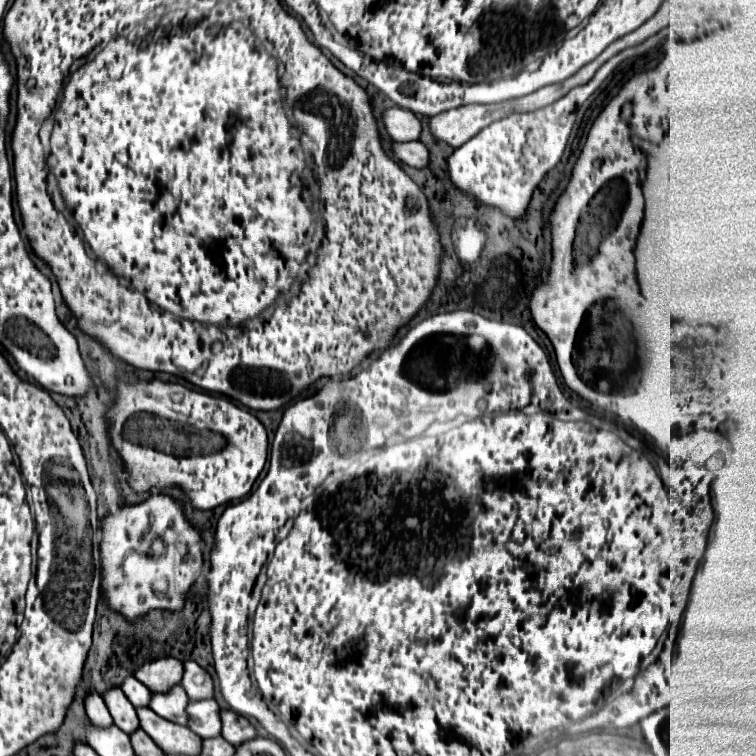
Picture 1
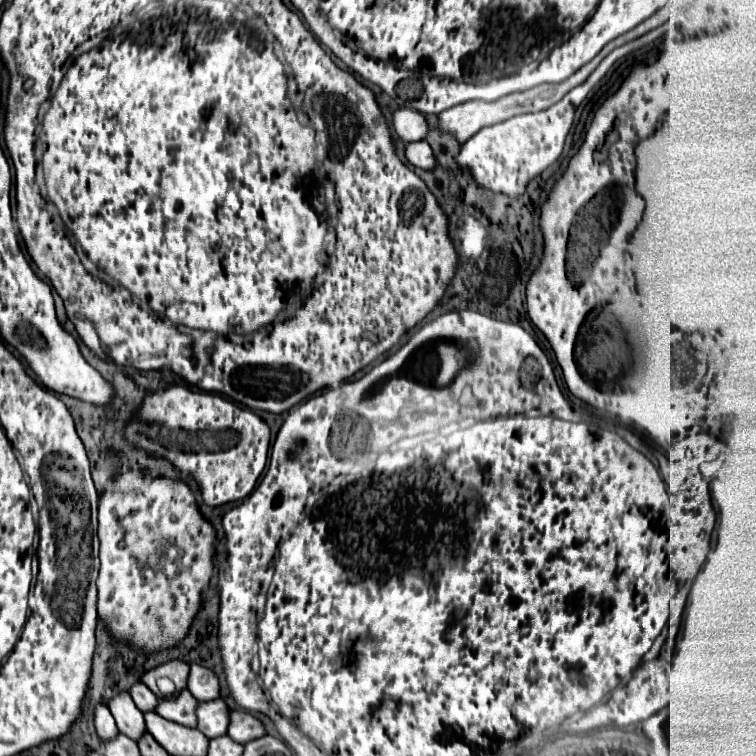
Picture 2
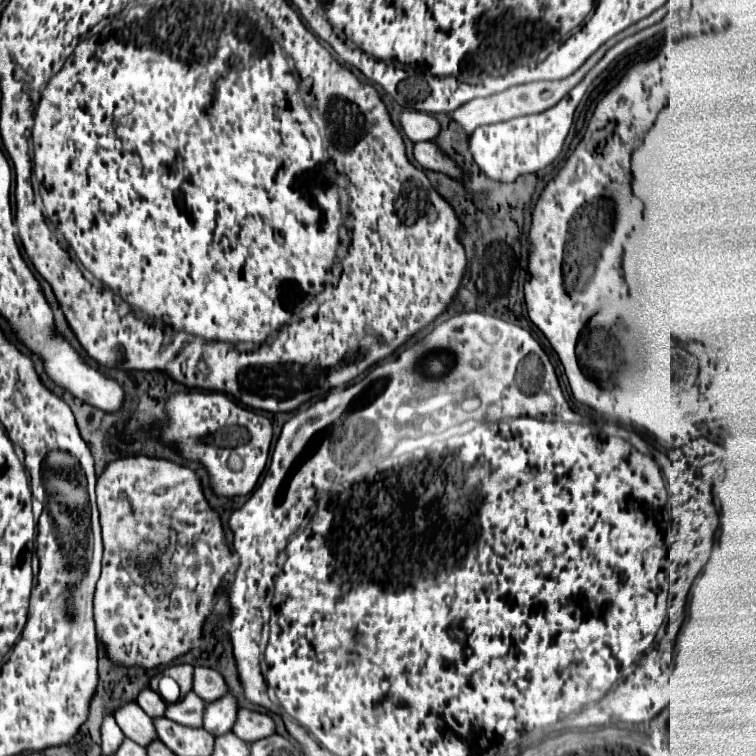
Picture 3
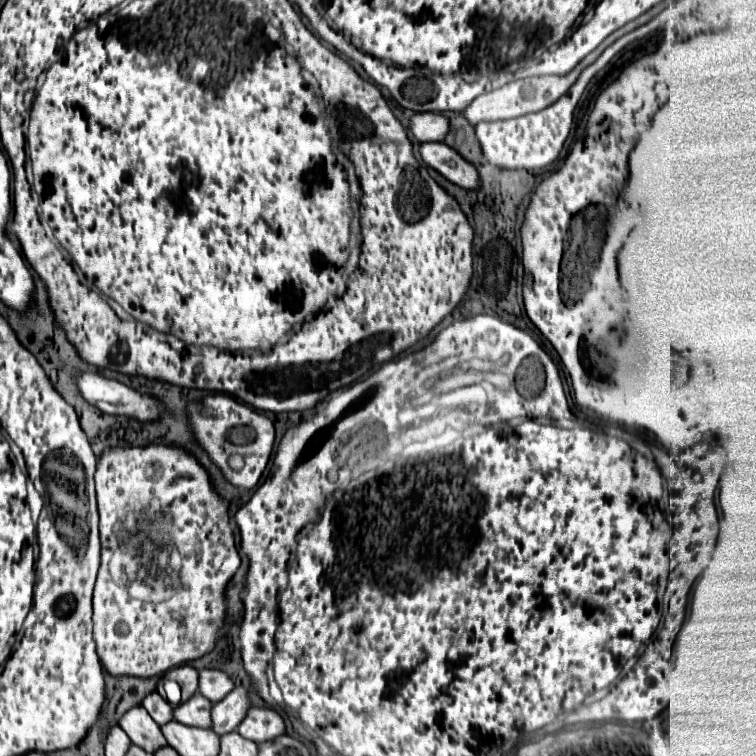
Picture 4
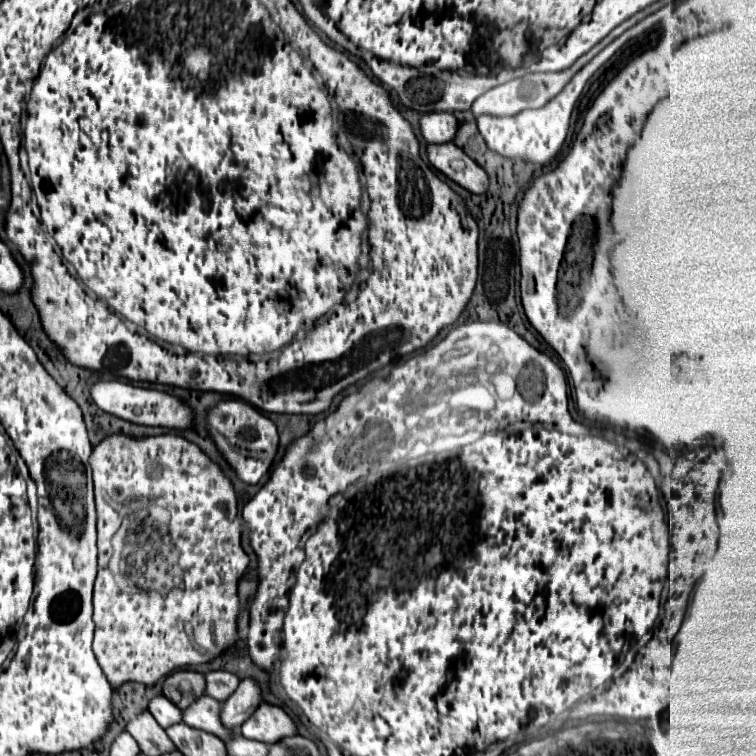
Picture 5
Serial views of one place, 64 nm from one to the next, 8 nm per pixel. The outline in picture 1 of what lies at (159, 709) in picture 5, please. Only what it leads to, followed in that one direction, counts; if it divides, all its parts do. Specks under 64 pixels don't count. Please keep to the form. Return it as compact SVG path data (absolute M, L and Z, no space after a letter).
M128 676L128 680L124 680L124 684L120 684L120 688L136 708L148 706L152 692L148 692L148 688L144 688L144 684L140 684L134 676Z

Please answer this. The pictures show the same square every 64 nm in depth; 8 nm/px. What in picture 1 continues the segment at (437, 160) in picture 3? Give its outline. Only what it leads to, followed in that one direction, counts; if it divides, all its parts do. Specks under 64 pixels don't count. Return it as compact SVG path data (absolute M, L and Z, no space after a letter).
M418 140L416 142L392 142L392 152L400 162L412 168L424 168L430 162L426 146Z

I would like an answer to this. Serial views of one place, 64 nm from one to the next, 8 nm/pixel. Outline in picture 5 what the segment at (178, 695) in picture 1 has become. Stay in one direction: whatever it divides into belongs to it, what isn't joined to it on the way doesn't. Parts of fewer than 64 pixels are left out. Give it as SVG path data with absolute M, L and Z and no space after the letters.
M204 694L192 706L188 706L188 708L182 710L182 722L188 724L188 726L192 726L192 728L198 728L198 730L212 732L212 734L216 734L222 740L228 740L234 732L226 730L220 724L218 712L220 712L220 702Z

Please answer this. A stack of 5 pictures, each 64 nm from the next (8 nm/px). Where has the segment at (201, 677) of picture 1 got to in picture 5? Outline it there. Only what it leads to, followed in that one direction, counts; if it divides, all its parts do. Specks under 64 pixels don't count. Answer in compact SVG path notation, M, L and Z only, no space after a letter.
M224 670L208 672L204 674L204 678L206 678L206 694L218 702L224 702L240 684L240 680L234 674Z

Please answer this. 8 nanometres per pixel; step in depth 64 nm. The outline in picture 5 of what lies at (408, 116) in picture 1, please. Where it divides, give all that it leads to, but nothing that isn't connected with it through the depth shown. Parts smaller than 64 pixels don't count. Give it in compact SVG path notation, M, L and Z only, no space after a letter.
M434 112L424 114L420 118L420 134L430 144L450 142L456 134L456 118L450 112Z

